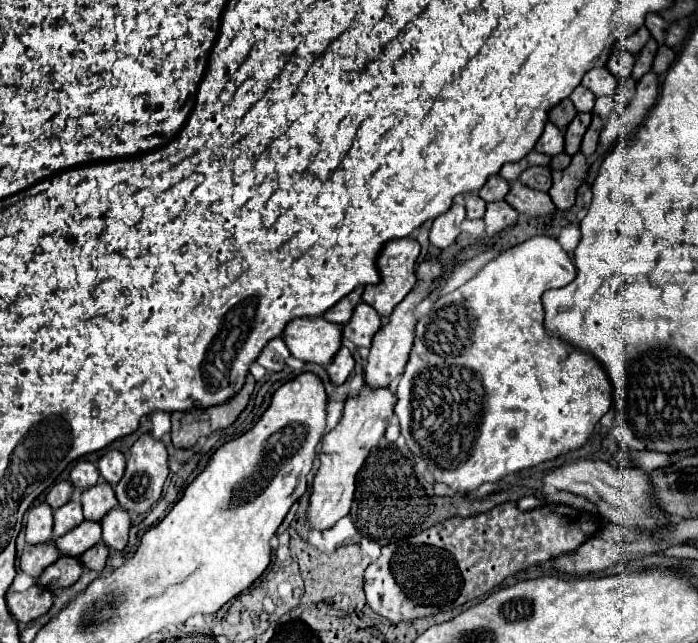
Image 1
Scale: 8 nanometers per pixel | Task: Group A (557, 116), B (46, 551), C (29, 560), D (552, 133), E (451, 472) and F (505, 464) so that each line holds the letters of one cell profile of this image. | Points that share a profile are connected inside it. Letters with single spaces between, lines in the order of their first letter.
A
B C
D
E F

